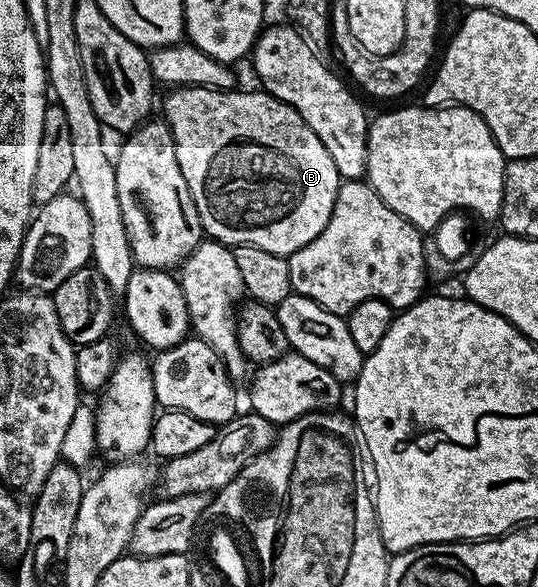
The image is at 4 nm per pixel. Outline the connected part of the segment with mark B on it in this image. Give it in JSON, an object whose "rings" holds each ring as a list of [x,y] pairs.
{"rings":[[[187,86],[169,93],[164,120],[174,136],[176,162],[188,182],[202,231],[211,241],[227,246],[247,244],[288,258],[324,230],[340,183],[336,162],[295,108],[265,90],[238,91]]]}

